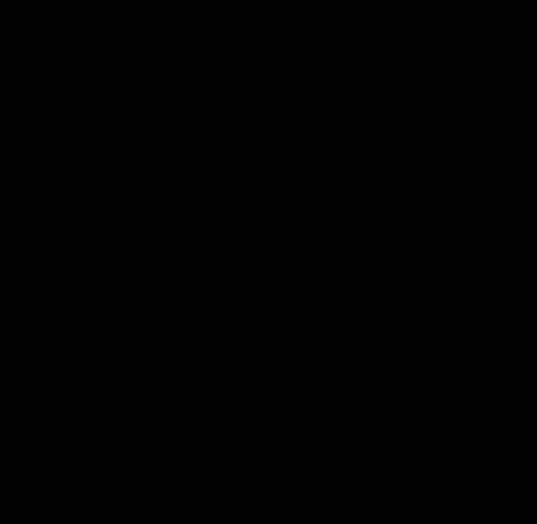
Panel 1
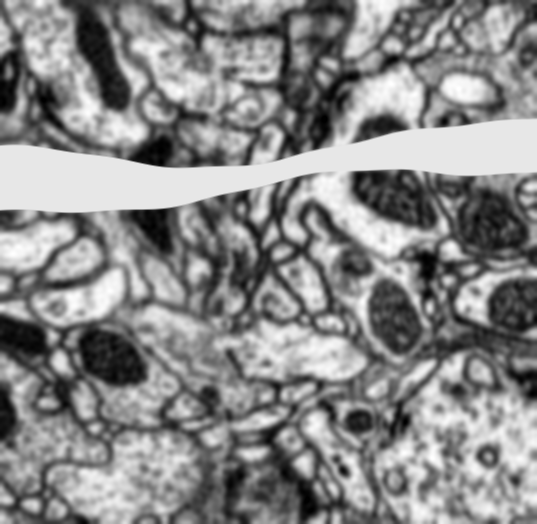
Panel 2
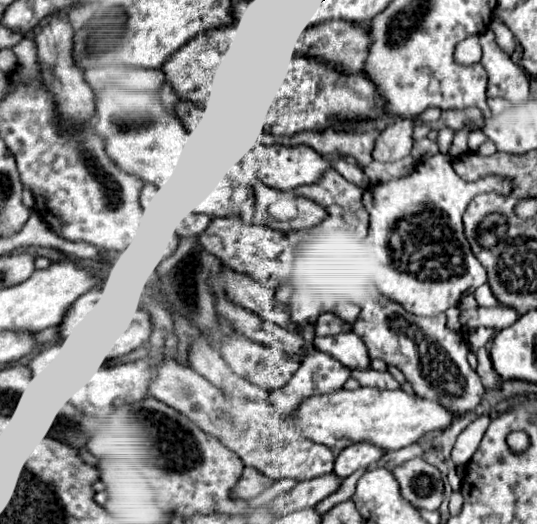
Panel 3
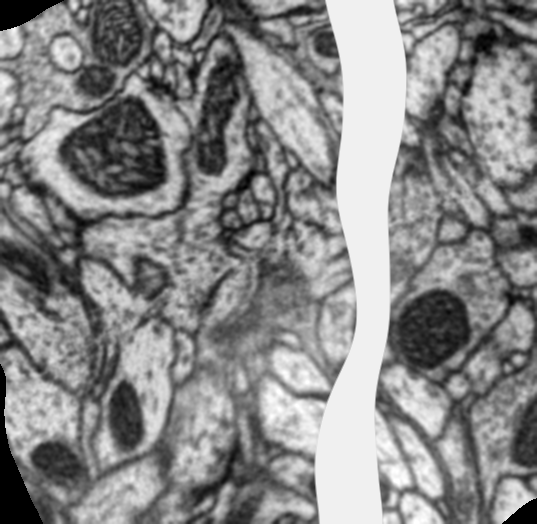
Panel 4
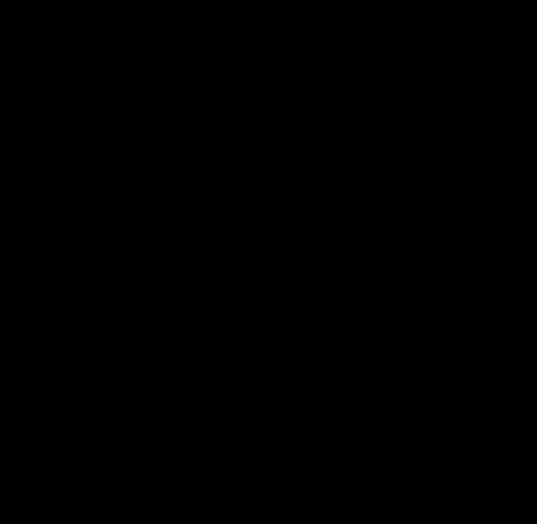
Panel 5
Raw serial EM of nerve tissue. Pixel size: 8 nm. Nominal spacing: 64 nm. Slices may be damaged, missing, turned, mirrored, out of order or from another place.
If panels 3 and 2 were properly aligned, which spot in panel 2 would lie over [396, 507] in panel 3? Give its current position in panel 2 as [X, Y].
[335, 436]

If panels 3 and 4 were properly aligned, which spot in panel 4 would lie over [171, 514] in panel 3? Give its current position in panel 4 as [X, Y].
[509, 298]

